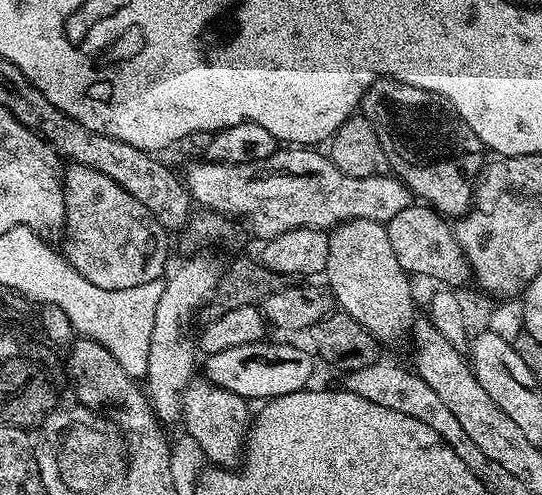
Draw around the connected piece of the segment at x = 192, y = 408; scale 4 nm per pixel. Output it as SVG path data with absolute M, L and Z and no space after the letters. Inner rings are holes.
M204 377L194 378L181 397L181 419L183 424L185 423L184 434L197 443L207 445L208 458L210 460L213 458L217 462L214 464L236 464L251 426L249 407L250 404L243 397L217 387Z

